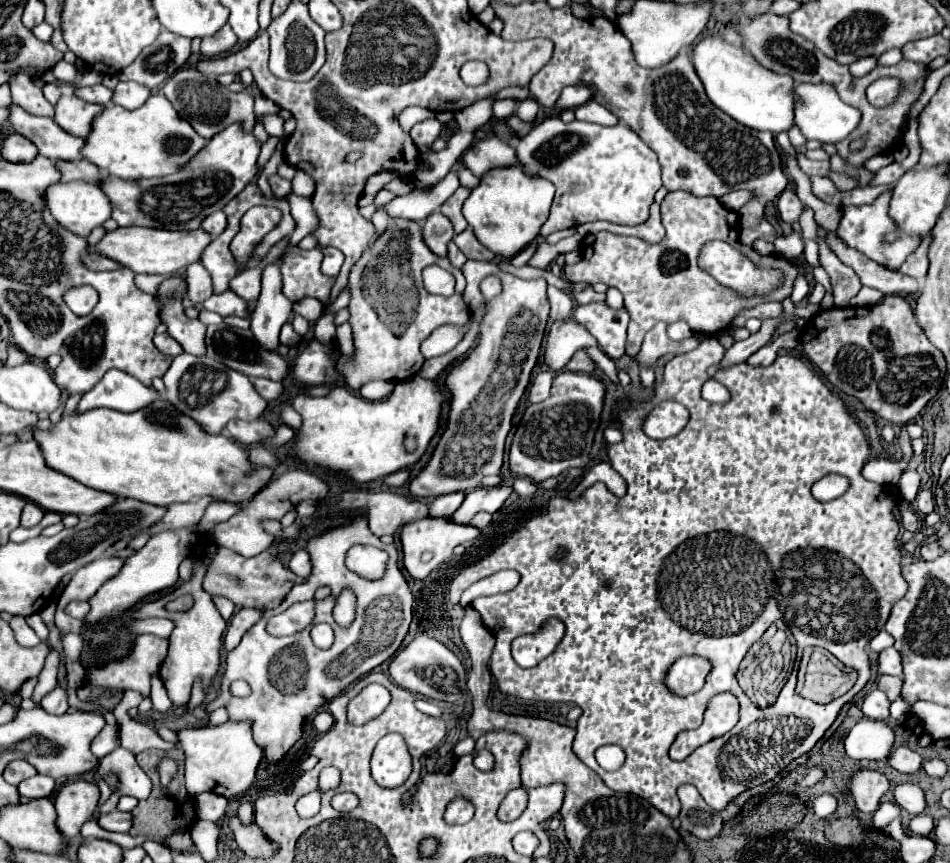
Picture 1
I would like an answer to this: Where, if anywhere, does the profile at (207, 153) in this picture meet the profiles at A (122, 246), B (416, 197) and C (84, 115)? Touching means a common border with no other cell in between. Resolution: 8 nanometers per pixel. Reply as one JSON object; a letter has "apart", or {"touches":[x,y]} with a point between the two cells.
{"A":{"touches":[159,228]},"B":"apart","C":"apart"}

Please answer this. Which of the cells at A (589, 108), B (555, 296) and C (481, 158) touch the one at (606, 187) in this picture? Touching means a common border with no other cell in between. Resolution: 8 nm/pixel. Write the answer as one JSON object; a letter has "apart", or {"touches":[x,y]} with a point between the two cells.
{"A":{"touches":[597,123]},"B":"apart","C":{"touches":[515,153]}}

